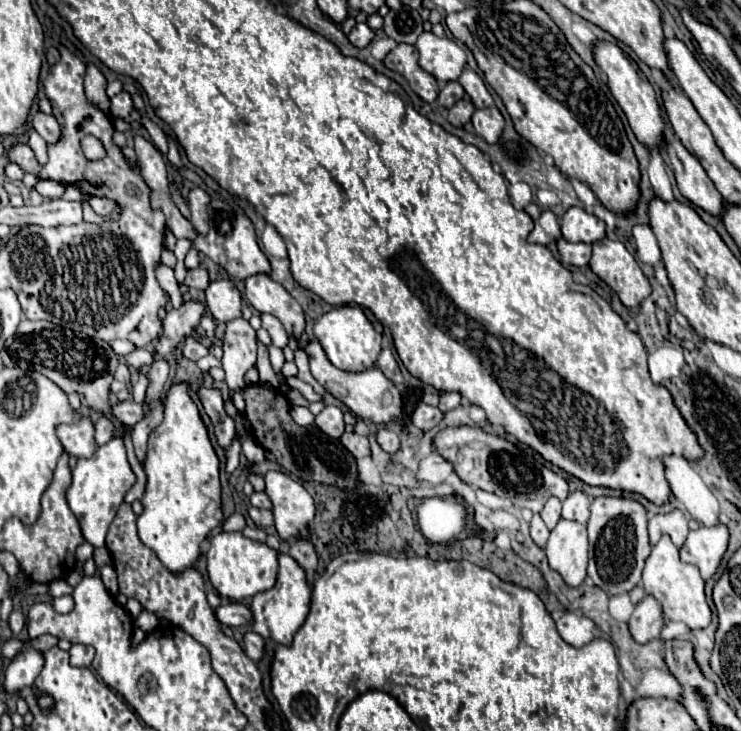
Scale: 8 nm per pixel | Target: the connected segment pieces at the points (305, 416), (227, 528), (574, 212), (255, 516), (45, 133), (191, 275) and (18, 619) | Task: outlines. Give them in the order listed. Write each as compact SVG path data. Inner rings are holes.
M293 406L290 410L290 415L293 420L302 427L313 424L315 419L315 416L310 410L304 406Z
M232 514L230 518L226 518L226 520L224 520L222 530L224 530L224 532L242 532L242 530L244 530L244 526L246 526L244 516L242 516L242 514Z
M570 208L562 216L562 234L568 242L586 242L592 244L596 240L602 240L606 224L596 218L594 214L588 214L584 208Z
M250 508L248 510L252 522L258 526L258 528L270 528L274 518L272 518L272 512L270 510L260 510L260 508Z
M42 112L34 114L32 126L46 140L46 144L56 144L58 138L60 138L60 134L62 134L62 128L56 122L56 118L54 116L48 116L48 114L42 114Z
M202 268L188 270L188 274L186 274L186 286L190 290L206 290L208 284L210 284L210 278L208 278L206 270L202 270Z
M12 610L12 612L10 612L10 618L8 618L8 624L10 624L12 634L14 634L14 636L18 636L18 634L20 634L20 630L24 628L24 616L22 616L22 612Z

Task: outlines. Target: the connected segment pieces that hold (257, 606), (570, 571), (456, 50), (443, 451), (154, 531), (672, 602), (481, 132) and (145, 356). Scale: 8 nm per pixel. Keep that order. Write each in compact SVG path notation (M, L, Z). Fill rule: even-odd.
M278 554L280 570L278 570L278 580L276 584L254 596L252 600L252 612L254 612L254 632L258 632L262 638L268 638L280 646L292 646L292 638L296 630L304 624L308 610L310 610L310 586L306 582L304 570L294 562L294 558L286 554Z
M560 520L546 544L548 564L564 578L568 586L580 586L588 566L586 526L574 520Z
M422 32L416 48L420 52L420 66L440 82L458 80L466 66L466 52L450 38L440 38L434 32Z
M478 426L442 428L432 438L432 444L436 452L454 466L454 472L462 482L492 492L500 498L506 498L516 508L528 508L532 512L540 512L550 496L564 500L568 494L566 480L560 474L546 468L546 464L534 450L530 450L528 446L512 444L506 438L488 434Z
M182 382L172 386L166 396L164 420L150 434L148 456L144 462L148 486L142 498L144 512L138 516L140 540L154 550L172 574L196 566L202 554L200 544L224 520L218 466L220 462L210 444L208 430L196 404L188 396L188 384Z
M666 534L658 540L658 544L652 546L652 552L646 558L646 566L642 572L642 584L650 596L658 598L666 620L684 622L688 628L706 628L710 624L712 612L710 612L710 606L706 604L704 580L698 572L698 566L684 564L678 558L678 548L672 544L672 540Z
M496 106L478 108L472 116L472 124L478 136L482 136L488 144L496 144L504 130L504 116Z
M138 348L136 352L132 352L130 356L128 356L128 364L130 366L142 366L142 364L152 364L154 362L154 354L152 352L148 352L148 350L144 350L144 348Z

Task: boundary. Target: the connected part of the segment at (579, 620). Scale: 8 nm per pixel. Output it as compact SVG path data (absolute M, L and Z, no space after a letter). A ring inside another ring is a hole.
M564 612L556 620L560 636L572 646L584 646L594 638L594 622L576 612Z

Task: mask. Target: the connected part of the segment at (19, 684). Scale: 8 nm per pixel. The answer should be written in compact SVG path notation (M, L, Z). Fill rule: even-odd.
M24 648L4 670L4 690L16 694L26 686L32 686L34 678L42 672L42 652Z

